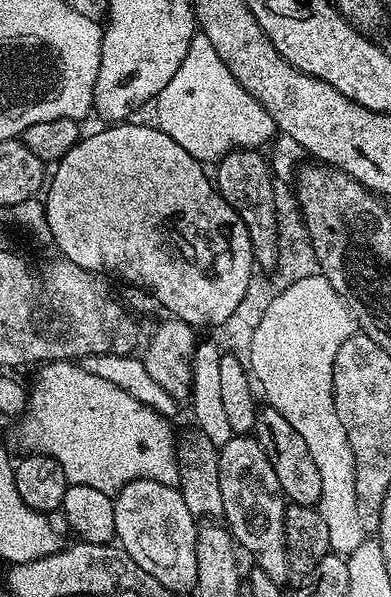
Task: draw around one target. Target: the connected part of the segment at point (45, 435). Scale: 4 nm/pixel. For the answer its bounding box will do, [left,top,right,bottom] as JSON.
[18,362,178,496]

